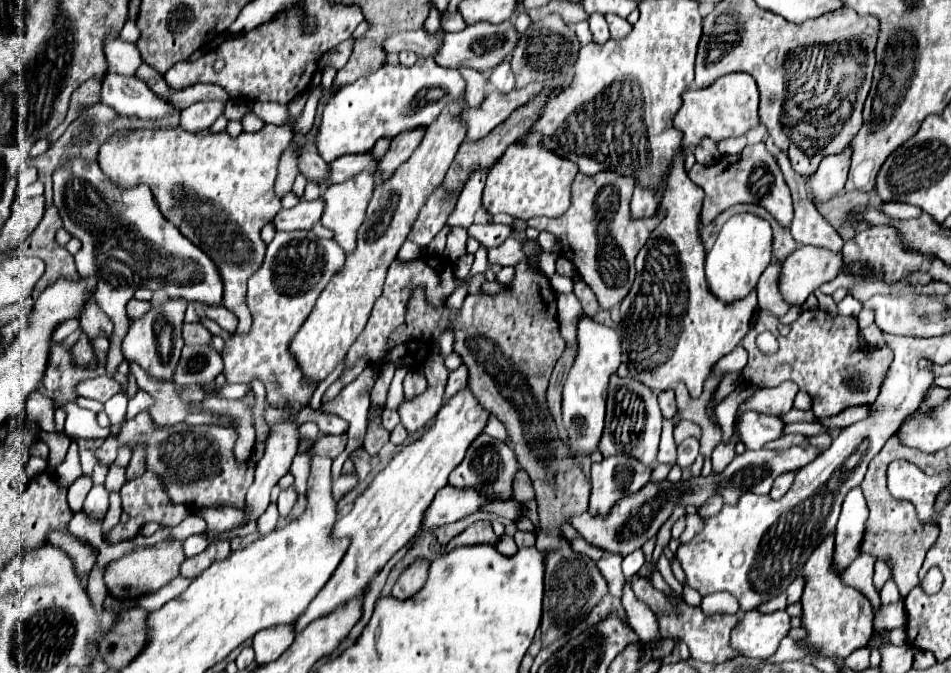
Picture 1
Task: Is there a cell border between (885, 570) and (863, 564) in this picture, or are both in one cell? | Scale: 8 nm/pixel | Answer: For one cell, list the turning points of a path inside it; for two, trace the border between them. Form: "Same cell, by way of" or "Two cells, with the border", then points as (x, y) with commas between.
Two cells, with the border (877, 559), (874, 566), (873, 584), (875, 585), (875, 590), (879, 593)

